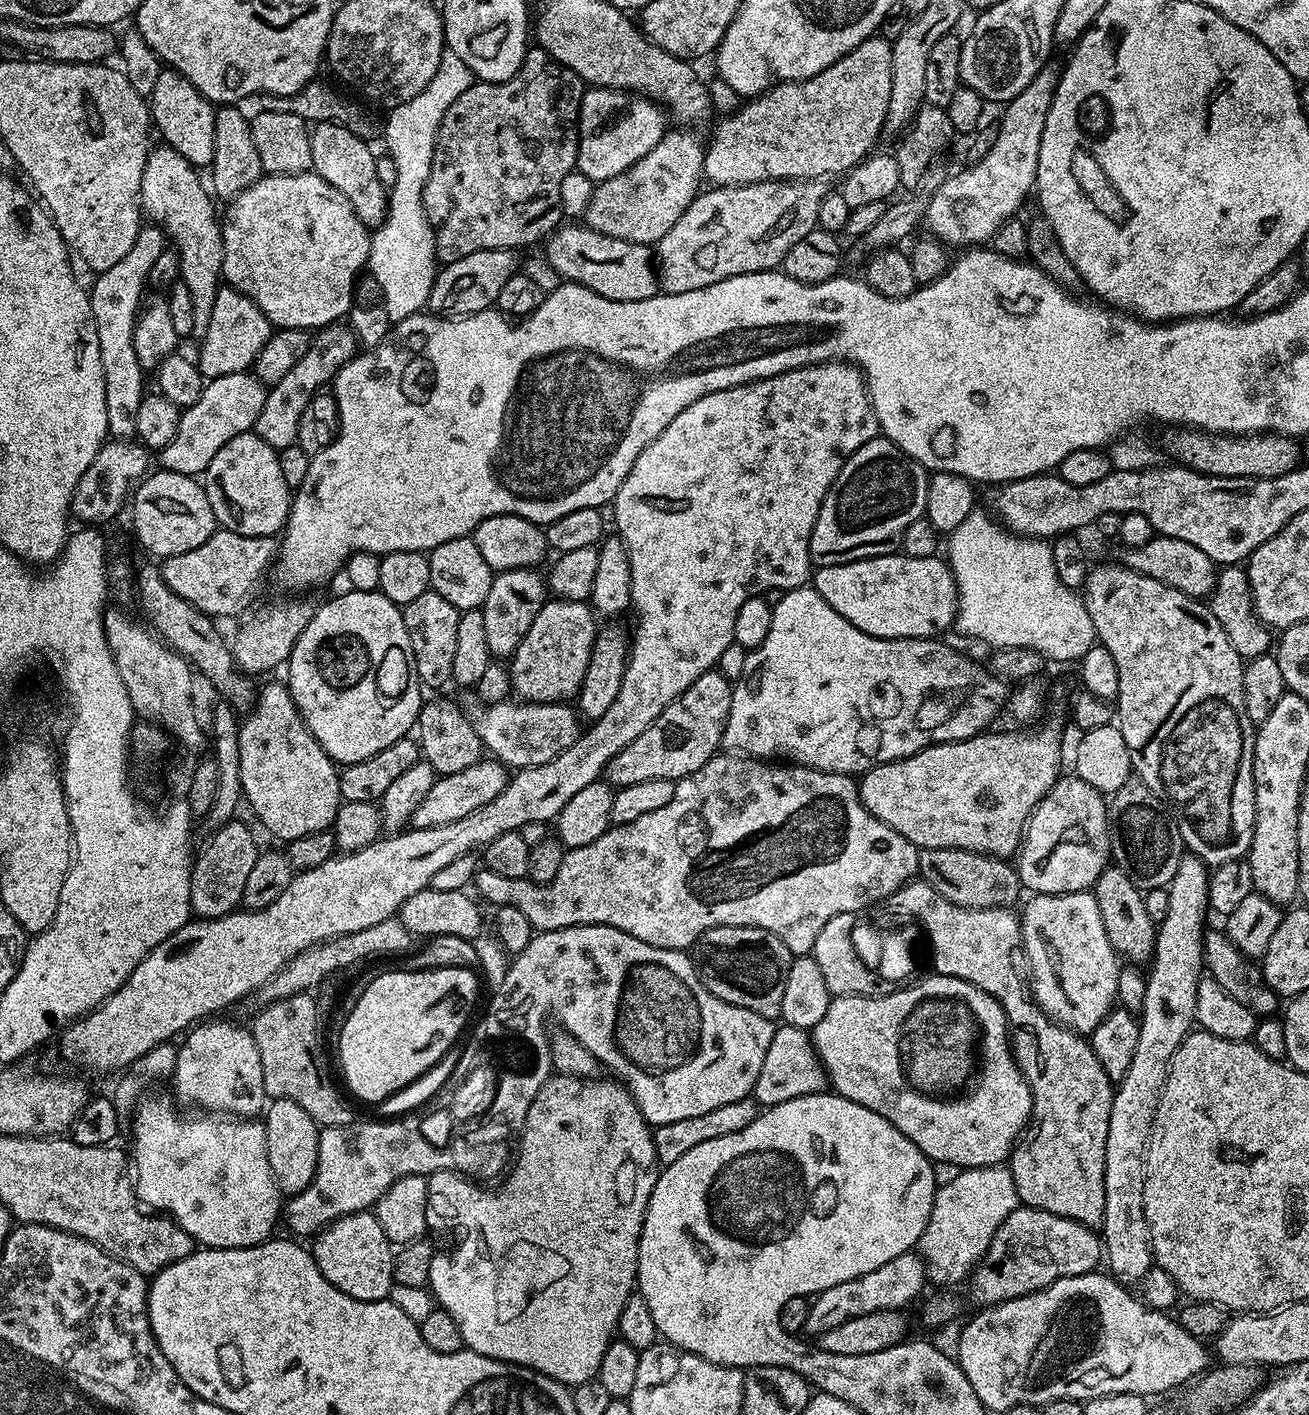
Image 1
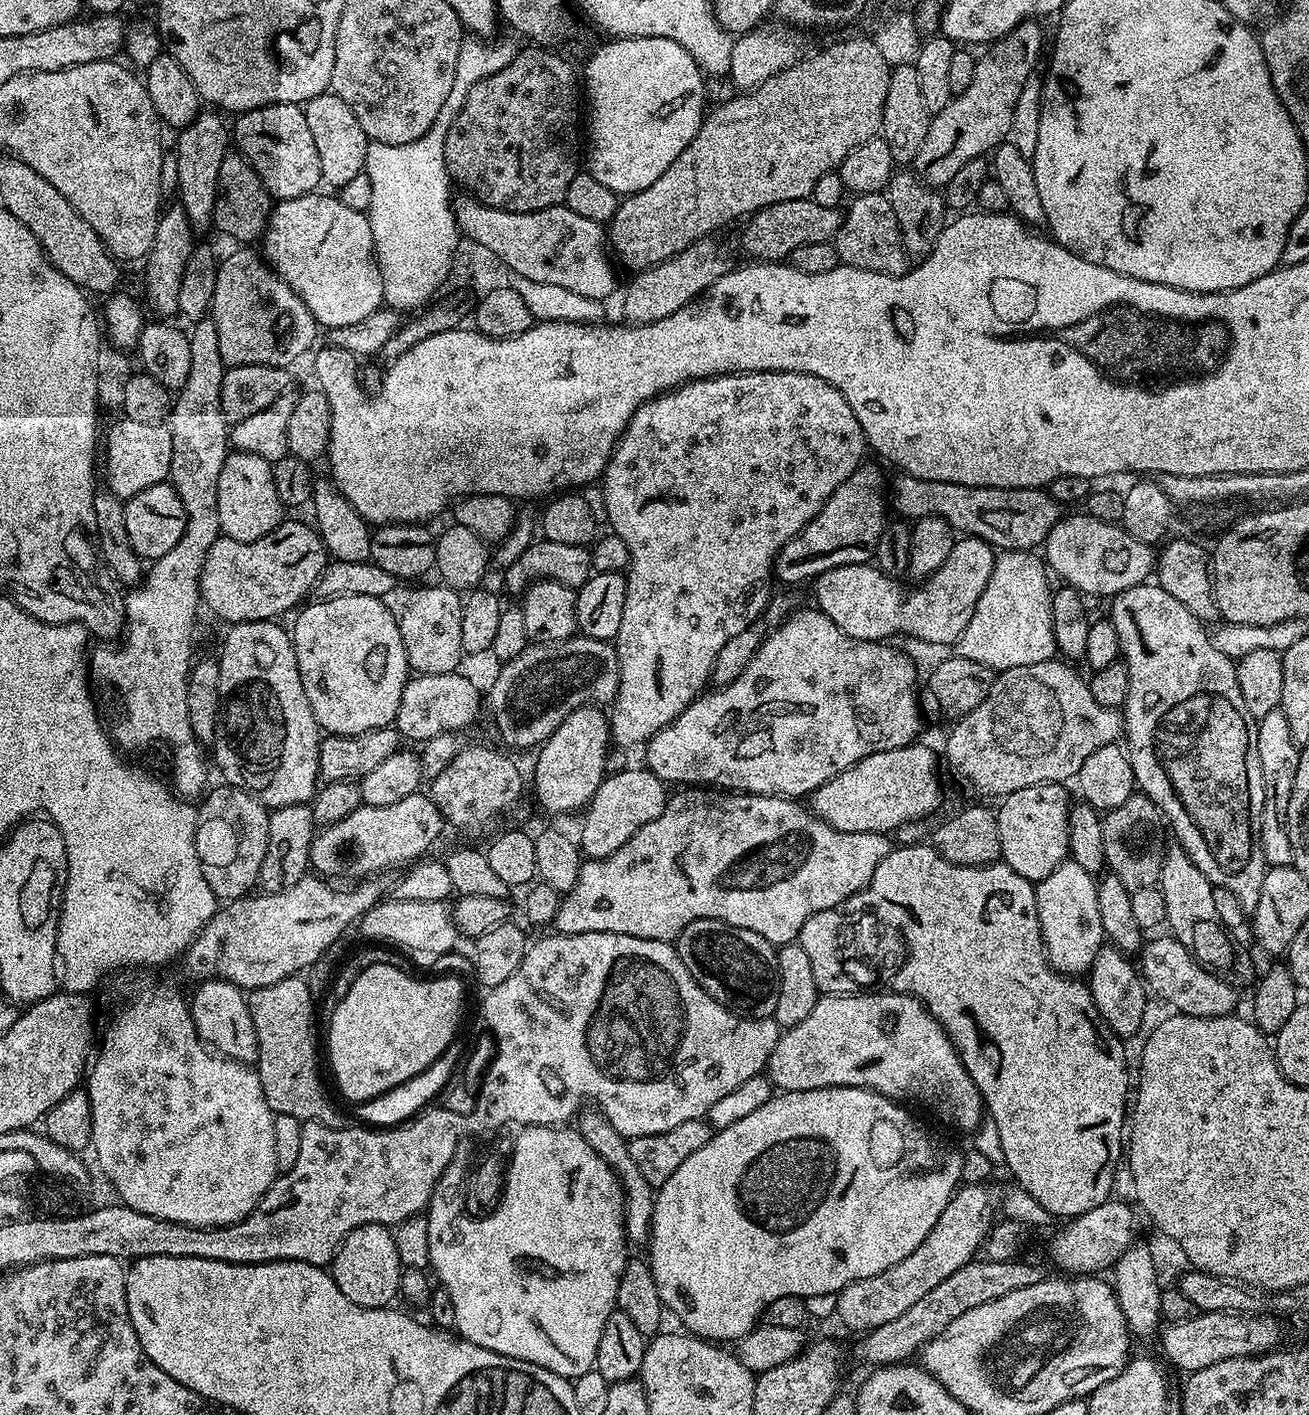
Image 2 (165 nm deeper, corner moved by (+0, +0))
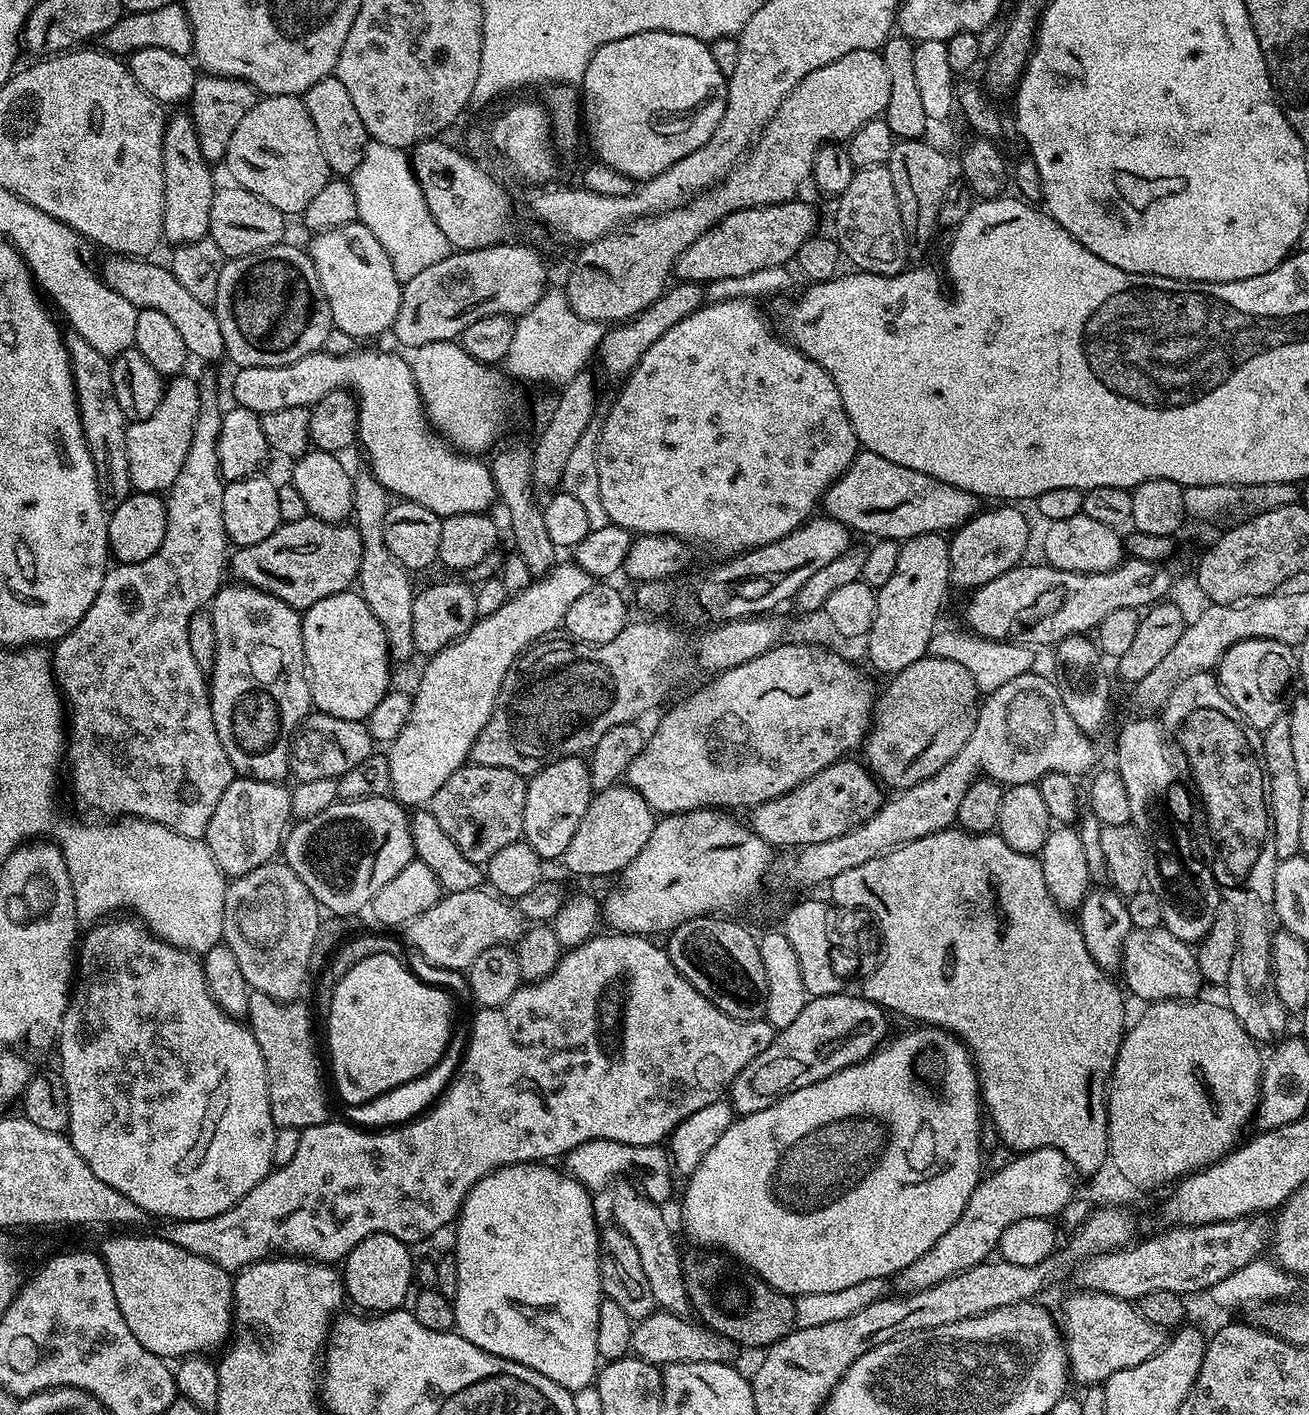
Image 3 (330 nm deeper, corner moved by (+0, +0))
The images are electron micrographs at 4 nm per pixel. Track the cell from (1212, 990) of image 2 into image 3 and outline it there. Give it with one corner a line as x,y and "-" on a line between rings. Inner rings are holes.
1163,926
1154,930
1133,928
1124,943
1120,972
1124,976
1123,987
1143,1002
1191,1000
1202,985
1195,951
1185,940
1174,938
1174,934
1170,934
1170,930

